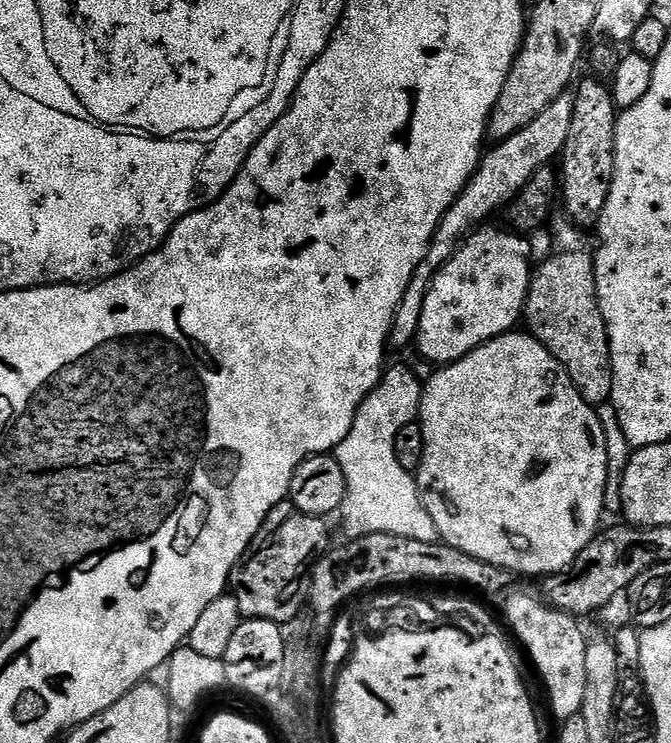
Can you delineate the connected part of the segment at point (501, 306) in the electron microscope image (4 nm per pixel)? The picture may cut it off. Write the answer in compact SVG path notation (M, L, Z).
M484 226L471 233L457 247L451 260L442 265L437 270L436 277L432 279L414 341L414 348L417 348L430 363L436 364L432 366L458 362L478 346L499 336L505 336L519 325L516 323L521 323L524 304L528 301L528 288L532 285L533 254L528 249L528 241L523 235L504 226L503 228L488 227L492 226Z

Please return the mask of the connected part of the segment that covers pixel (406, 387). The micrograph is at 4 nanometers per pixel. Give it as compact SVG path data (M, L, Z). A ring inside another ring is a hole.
M396 364L381 375L380 383L358 406L358 414L350 426L350 434L334 449L338 466L346 474L346 498L342 509L345 537L368 536L371 532L398 534L414 538L414 542L440 540L434 518L420 501L420 489L413 473L398 463L394 454L394 438L402 426L417 423L424 384L414 373Z

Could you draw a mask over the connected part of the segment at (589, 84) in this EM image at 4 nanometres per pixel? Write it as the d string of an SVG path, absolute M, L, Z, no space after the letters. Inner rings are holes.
M587 78L580 84L580 89L575 89L574 95L574 123L570 125L570 138L566 142L562 153L564 160L564 172L562 170L562 202L567 219L577 226L599 225L600 215L606 206L606 198L610 194L610 186L614 178L614 158L616 157L616 142L618 129L616 117L618 109L612 97L611 87L605 81L595 78Z

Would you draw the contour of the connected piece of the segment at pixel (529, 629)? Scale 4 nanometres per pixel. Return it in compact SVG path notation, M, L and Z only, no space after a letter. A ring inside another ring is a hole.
M515 592L503 597L504 616L508 619L509 626L516 631L517 638L524 643L537 674L544 679L544 688L548 691L548 704L552 707L553 714L560 722L568 720L571 716L578 716L582 710L582 697L586 695L586 646L588 645L586 635L584 636L583 630L580 629L581 621L571 616L569 612L561 612L560 609L552 607L539 595L536 597L528 592Z

